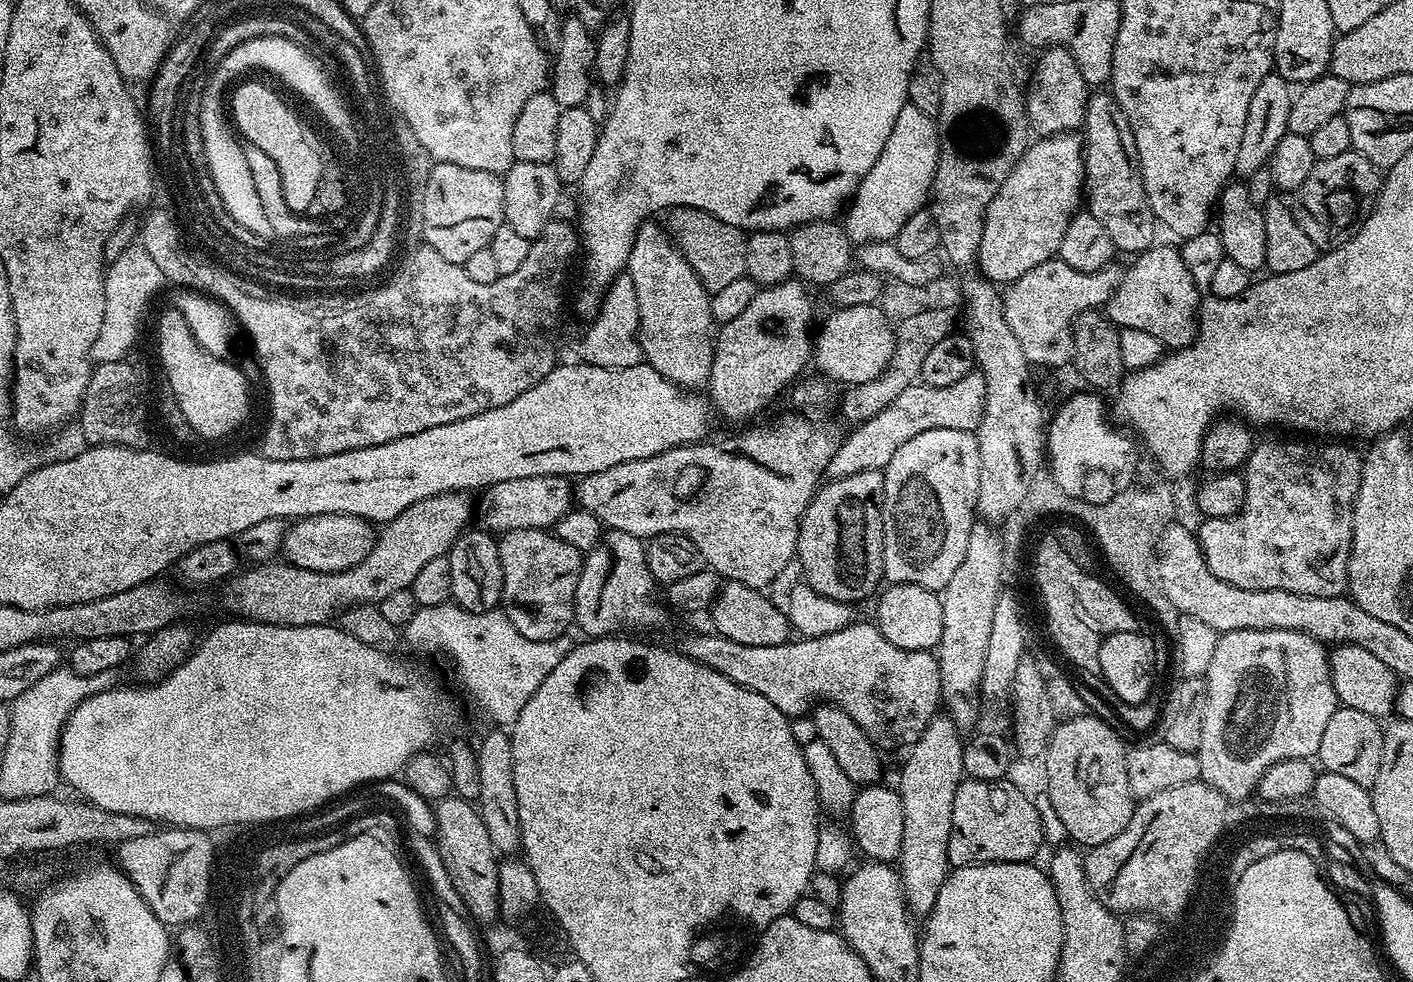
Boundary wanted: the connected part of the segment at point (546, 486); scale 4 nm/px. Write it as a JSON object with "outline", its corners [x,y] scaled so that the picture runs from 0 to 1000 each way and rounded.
{"outline":[[[379,485],[378,487],[361,487],[361,491],[352,491],[342,498],[343,505],[338,509],[338,525],[343,529],[342,537],[349,544],[356,544],[361,540],[375,540],[376,538],[390,539],[401,522],[406,517],[406,493],[401,485]]]}

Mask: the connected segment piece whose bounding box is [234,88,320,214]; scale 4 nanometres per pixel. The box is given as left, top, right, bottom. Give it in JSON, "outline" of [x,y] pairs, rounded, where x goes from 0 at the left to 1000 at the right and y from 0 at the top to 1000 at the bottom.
{"outline":[[[172,90],[170,99],[166,103],[166,109],[167,109],[166,133],[173,143],[180,145],[180,149],[183,149],[183,153],[188,155],[197,169],[197,181],[200,181],[200,202],[202,202],[202,208],[207,217],[211,218],[215,212],[215,207],[221,204],[221,195],[226,179],[226,162],[224,155],[221,155],[219,145],[214,137],[214,131],[209,126],[210,120],[204,119],[204,114],[200,114],[198,105],[194,104],[193,98],[188,96],[187,90]]]}

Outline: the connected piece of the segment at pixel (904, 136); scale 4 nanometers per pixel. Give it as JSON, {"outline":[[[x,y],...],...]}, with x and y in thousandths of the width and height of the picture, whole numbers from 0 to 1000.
{"outline":[[[641,105],[636,115],[636,121],[633,123],[633,132],[630,132],[630,141],[627,141],[627,149],[624,151],[624,157],[621,165],[610,181],[609,190],[603,199],[602,207],[596,220],[597,236],[603,244],[604,249],[609,248],[623,248],[625,244],[633,245],[636,234],[650,212],[655,211],[657,207],[660,186],[662,180],[662,170],[664,169],[664,157],[665,156],[665,131],[663,123],[659,118],[653,116],[650,108]]]}

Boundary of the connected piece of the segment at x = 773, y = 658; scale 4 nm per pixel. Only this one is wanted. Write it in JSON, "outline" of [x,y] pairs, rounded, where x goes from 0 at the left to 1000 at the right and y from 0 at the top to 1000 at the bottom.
{"outline":[[[604,633],[596,642],[590,642],[590,646],[561,650],[557,656],[551,658],[525,658],[525,654],[507,648],[504,642],[500,643],[485,649],[480,656],[481,663],[491,674],[497,674],[497,678],[502,678],[502,682],[508,682],[508,686],[514,686],[517,695],[522,695],[522,699],[528,699],[539,707],[539,711],[545,711],[545,715],[548,715],[548,719],[551,719],[551,723],[553,723],[553,727],[558,731],[568,730],[581,715],[592,717],[599,723],[599,727],[602,727],[607,739],[610,739],[618,758],[626,764],[640,764],[645,760],[651,751],[653,743],[655,743],[667,717],[665,679],[662,667],[659,663],[638,662],[633,658],[633,654],[627,654],[623,641],[617,633]]]}

